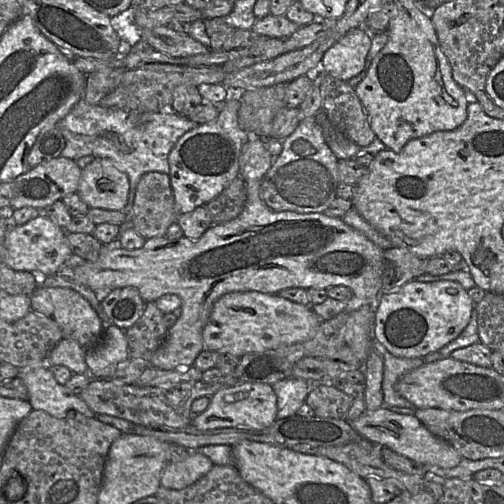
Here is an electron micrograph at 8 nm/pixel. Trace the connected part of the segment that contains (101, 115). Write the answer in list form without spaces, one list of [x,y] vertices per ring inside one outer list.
[[[81,98],[58,123],[58,128],[66,142],[61,156],[74,161],[88,155],[108,158],[121,172],[127,174],[130,190],[128,203],[123,211],[128,217],[129,225],[136,187],[141,177],[148,172],[169,174],[170,151],[182,135],[196,126],[197,124],[187,116],[178,114],[172,109],[130,113],[125,109],[107,109],[100,105],[90,105]]]

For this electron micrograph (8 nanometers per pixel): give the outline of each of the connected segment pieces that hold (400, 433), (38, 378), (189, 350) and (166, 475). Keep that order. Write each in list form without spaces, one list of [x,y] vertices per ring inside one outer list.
[[[383,406],[374,411],[365,410],[349,424],[369,441],[387,447],[397,454],[422,465],[453,468],[462,459],[462,456],[451,444],[434,436],[415,416],[398,414]]]
[[[48,365],[21,368],[18,374],[27,386],[29,403],[34,410],[42,410],[56,418],[65,418],[70,411],[94,417],[93,411],[78,395],[59,384]]]
[[[251,136],[250,140],[243,146],[242,153],[240,155],[240,176],[243,178],[246,184],[247,190],[247,201],[244,210],[235,219],[219,224],[213,224],[204,234],[198,239],[190,239],[188,237],[181,237],[177,240],[170,240],[165,237],[154,237],[146,239],[145,244],[135,250],[127,250],[122,248],[118,243],[113,245],[104,245],[101,252],[96,260],[85,261],[81,266],[70,268],[63,266],[58,275],[72,278],[73,280],[81,283],[96,293],[105,294],[106,292],[117,289],[117,288],[133,288],[138,291],[143,300],[147,302],[154,302],[161,296],[166,294],[175,294],[182,300],[181,315],[177,321],[168,329],[167,335],[163,344],[153,353],[149,359],[149,365],[163,370],[177,370],[183,369],[194,365],[194,361],[200,352],[204,350],[203,344],[203,329],[209,321],[210,314],[214,303],[223,295],[231,292],[248,292],[255,291],[266,294],[277,294],[280,290],[298,287],[303,289],[327,289],[332,286],[346,286],[352,293],[352,299],[350,300],[350,311],[354,311],[363,305],[369,305],[371,310],[376,313],[380,297],[383,295],[381,292],[382,287],[382,275],[383,275],[383,250],[368,239],[363,233],[347,225],[341,218],[328,216],[326,213],[295,213],[292,211],[275,212],[266,206],[261,198],[261,184],[264,175],[271,168],[274,158],[265,147],[263,138],[257,136]]]
[[[189,451],[183,461],[167,463],[161,475],[160,485],[173,490],[183,489],[207,474],[213,466],[213,462],[204,454]]]

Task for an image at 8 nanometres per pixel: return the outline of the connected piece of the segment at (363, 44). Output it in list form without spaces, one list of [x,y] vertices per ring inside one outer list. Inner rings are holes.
[[[364,26],[350,30],[325,52],[320,64],[322,71],[342,81],[357,76],[364,68],[372,36]]]

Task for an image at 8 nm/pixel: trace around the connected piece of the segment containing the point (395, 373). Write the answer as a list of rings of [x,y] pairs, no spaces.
[[[388,351],[383,355],[382,393],[384,404],[402,408],[417,409],[412,403],[403,398],[396,390],[396,385],[402,376],[420,367],[422,358],[399,358]]]

